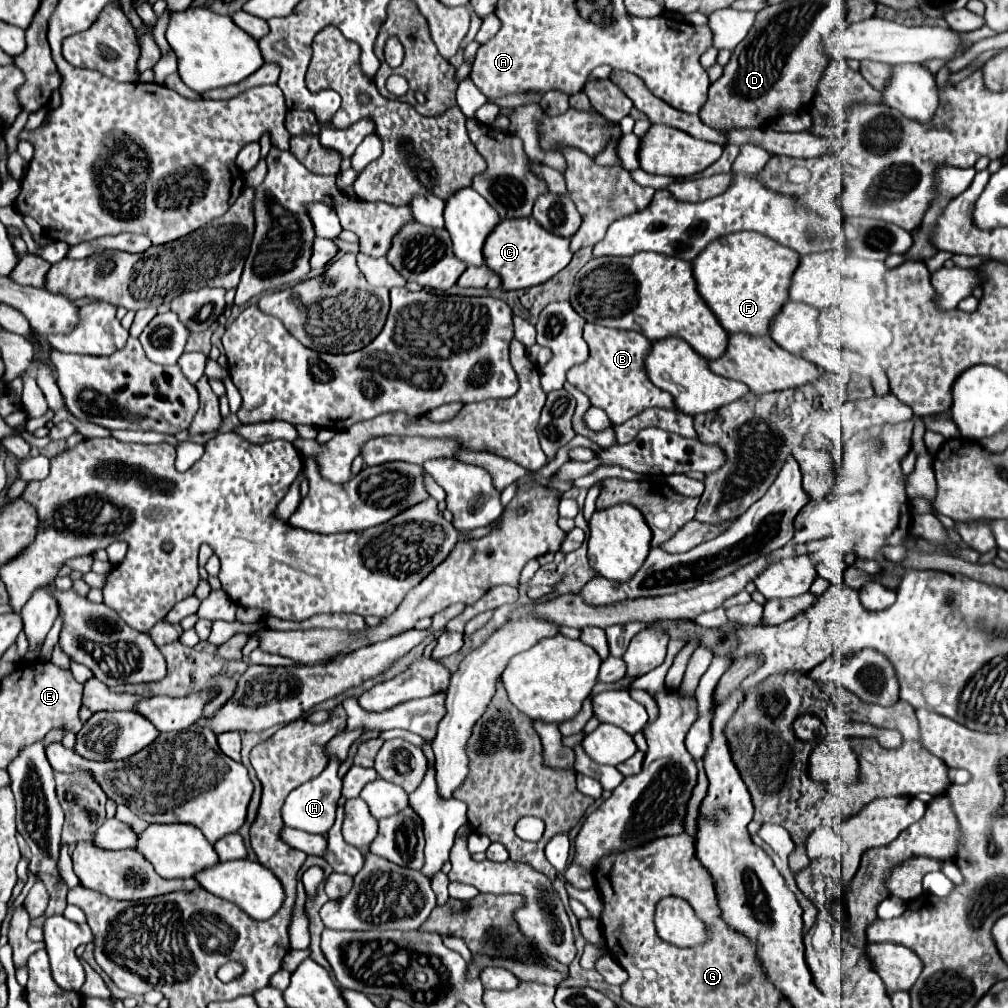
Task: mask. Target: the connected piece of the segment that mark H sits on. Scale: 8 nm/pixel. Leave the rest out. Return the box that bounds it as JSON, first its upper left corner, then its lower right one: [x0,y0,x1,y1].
[281,758,341,834]

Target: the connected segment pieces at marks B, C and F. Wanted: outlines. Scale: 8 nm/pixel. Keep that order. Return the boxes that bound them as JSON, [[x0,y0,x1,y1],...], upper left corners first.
[[567,324,675,424],[483,216,571,290],[691,232,799,336]]

